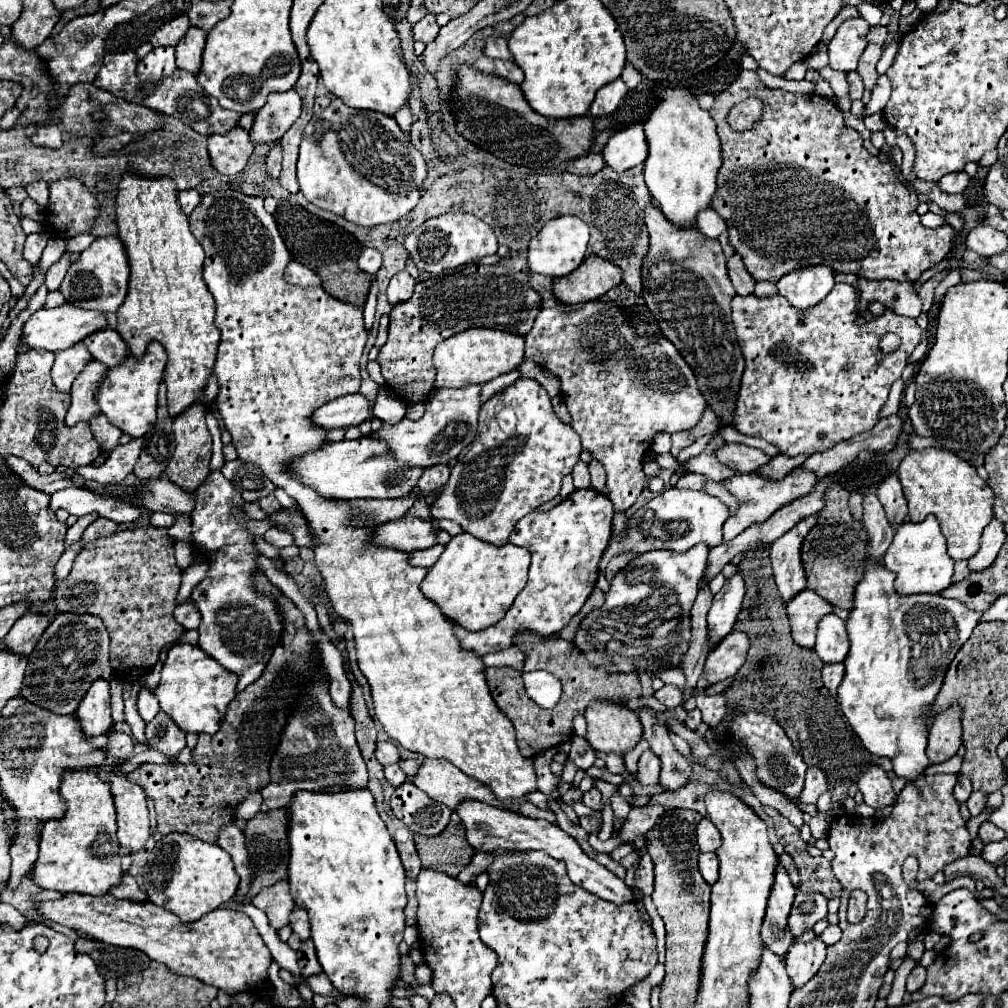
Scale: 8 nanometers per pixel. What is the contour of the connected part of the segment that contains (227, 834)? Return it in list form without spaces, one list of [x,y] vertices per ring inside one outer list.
[[[231,821],[231,823],[225,825],[225,827],[221,827],[217,845],[231,855],[231,859],[233,859],[233,863],[235,863],[235,871],[237,871],[237,875],[241,877],[239,891],[237,891],[237,895],[235,895],[235,901],[239,901],[239,899],[243,899],[243,895],[247,893],[251,875],[249,875],[249,869],[247,869],[245,837],[243,837],[243,831],[235,825],[235,821]]]

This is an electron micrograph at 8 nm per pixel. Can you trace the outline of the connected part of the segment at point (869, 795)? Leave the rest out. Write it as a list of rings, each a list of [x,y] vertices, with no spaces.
[[[871,765],[863,777],[859,779],[859,791],[865,797],[865,803],[869,807],[887,807],[895,801],[895,793],[891,787],[891,779],[887,777],[885,769],[881,765]]]

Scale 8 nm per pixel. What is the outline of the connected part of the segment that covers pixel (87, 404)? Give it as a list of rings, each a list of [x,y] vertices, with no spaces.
[[[93,361],[77,375],[71,389],[71,407],[65,419],[69,425],[75,425],[79,421],[89,423],[93,417],[99,415],[99,407],[93,395],[95,387],[99,387],[99,379],[103,379],[103,371],[107,371],[107,367],[103,367],[103,363],[99,361]]]

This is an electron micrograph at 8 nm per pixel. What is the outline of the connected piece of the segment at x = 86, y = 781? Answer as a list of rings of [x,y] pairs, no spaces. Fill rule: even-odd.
[[[87,767],[87,769],[73,769],[65,771],[61,775],[61,787],[59,795],[65,803],[65,815],[61,819],[49,819],[43,825],[43,835],[41,835],[41,849],[39,849],[39,859],[35,861],[35,877],[33,881],[41,889],[53,889],[59,893],[89,893],[89,895],[105,895],[113,885],[119,883],[123,869],[119,865],[119,843],[115,839],[115,805],[113,805],[113,795],[111,795],[111,783],[103,781],[99,777],[97,767]]]

